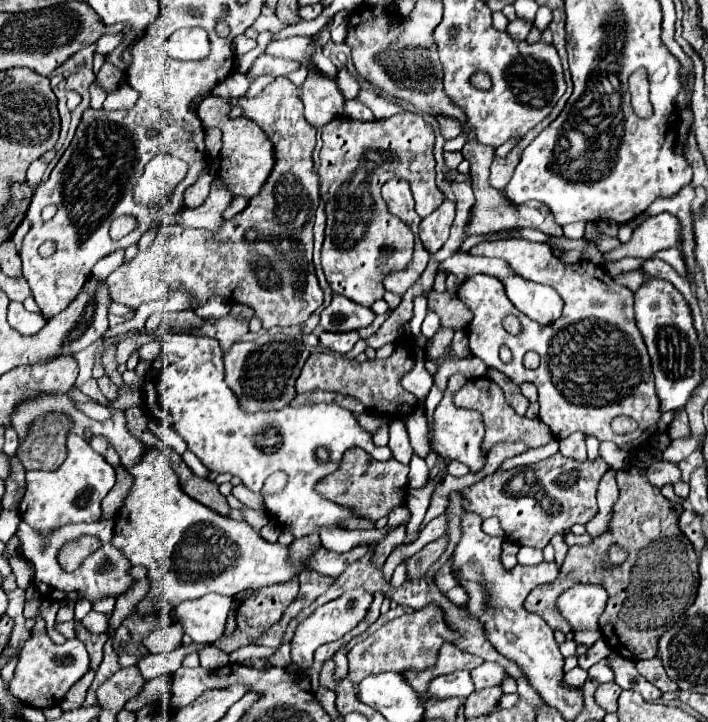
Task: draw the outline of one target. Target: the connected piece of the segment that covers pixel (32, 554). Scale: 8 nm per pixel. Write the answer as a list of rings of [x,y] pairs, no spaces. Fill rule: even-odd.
[[[102,518],[102,520],[96,520],[96,522],[66,524],[66,526],[58,528],[58,530],[52,530],[48,536],[42,536],[38,530],[34,530],[32,526],[28,526],[26,522],[20,522],[18,534],[20,534],[20,540],[22,540],[22,556],[24,556],[24,560],[28,560],[28,562],[32,564],[32,570],[34,570],[32,582],[34,582],[34,588],[38,590],[38,594],[40,594],[42,598],[48,598],[48,588],[50,588],[50,590],[52,590],[54,594],[58,594],[58,596],[60,596],[60,592],[62,592],[60,600],[66,600],[66,596],[68,596],[70,600],[76,600],[76,598],[80,596],[80,598],[88,600],[90,604],[94,604],[94,602],[98,602],[98,600],[102,600],[102,598],[108,598],[108,596],[118,598],[118,596],[124,594],[124,592],[132,586],[132,582],[134,582],[134,578],[130,576],[130,562],[124,558],[124,554],[122,554],[118,548],[114,548],[114,546],[110,544],[112,534],[114,534],[114,522],[112,522],[112,520],[104,520],[104,518]],[[84,534],[98,536],[98,538],[102,540],[102,546],[100,546],[94,554],[90,554],[88,558],[84,558],[84,562],[82,562],[74,572],[64,572],[57,561],[60,546],[66,544],[68,540],[76,540],[76,538],[80,538],[80,536],[84,536]],[[106,562],[110,564],[110,568],[104,570],[104,572],[96,572],[96,568],[102,566],[102,564],[106,564]]]

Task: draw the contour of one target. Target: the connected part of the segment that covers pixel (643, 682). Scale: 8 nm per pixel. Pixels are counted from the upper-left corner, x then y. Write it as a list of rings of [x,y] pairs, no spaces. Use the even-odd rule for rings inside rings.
[[[614,652],[606,660],[608,660],[610,668],[614,670],[614,676],[616,676],[616,682],[618,682],[620,688],[624,688],[624,690],[636,690],[648,702],[654,702],[654,700],[658,700],[662,696],[662,690],[658,690],[644,676],[638,674],[636,664],[632,660],[626,660],[622,656],[616,656]]]

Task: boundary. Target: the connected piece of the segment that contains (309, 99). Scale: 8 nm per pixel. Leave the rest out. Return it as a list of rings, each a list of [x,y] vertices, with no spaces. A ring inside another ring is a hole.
[[[312,62],[310,74],[300,86],[300,92],[304,102],[304,116],[312,128],[322,128],[326,122],[334,120],[334,116],[342,116],[344,98],[338,86],[334,84],[334,80],[318,74]]]

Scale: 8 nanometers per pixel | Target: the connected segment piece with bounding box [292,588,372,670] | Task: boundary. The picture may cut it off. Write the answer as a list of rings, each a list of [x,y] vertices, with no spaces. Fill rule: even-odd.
[[[354,588],[350,592],[344,592],[340,598],[320,606],[318,610],[314,610],[308,618],[304,618],[298,624],[298,628],[294,632],[294,638],[292,638],[292,662],[298,664],[302,670],[308,670],[312,666],[316,648],[322,646],[322,644],[334,642],[334,640],[342,638],[346,632],[350,632],[366,616],[370,604],[372,604],[372,594],[364,592],[362,588]]]

